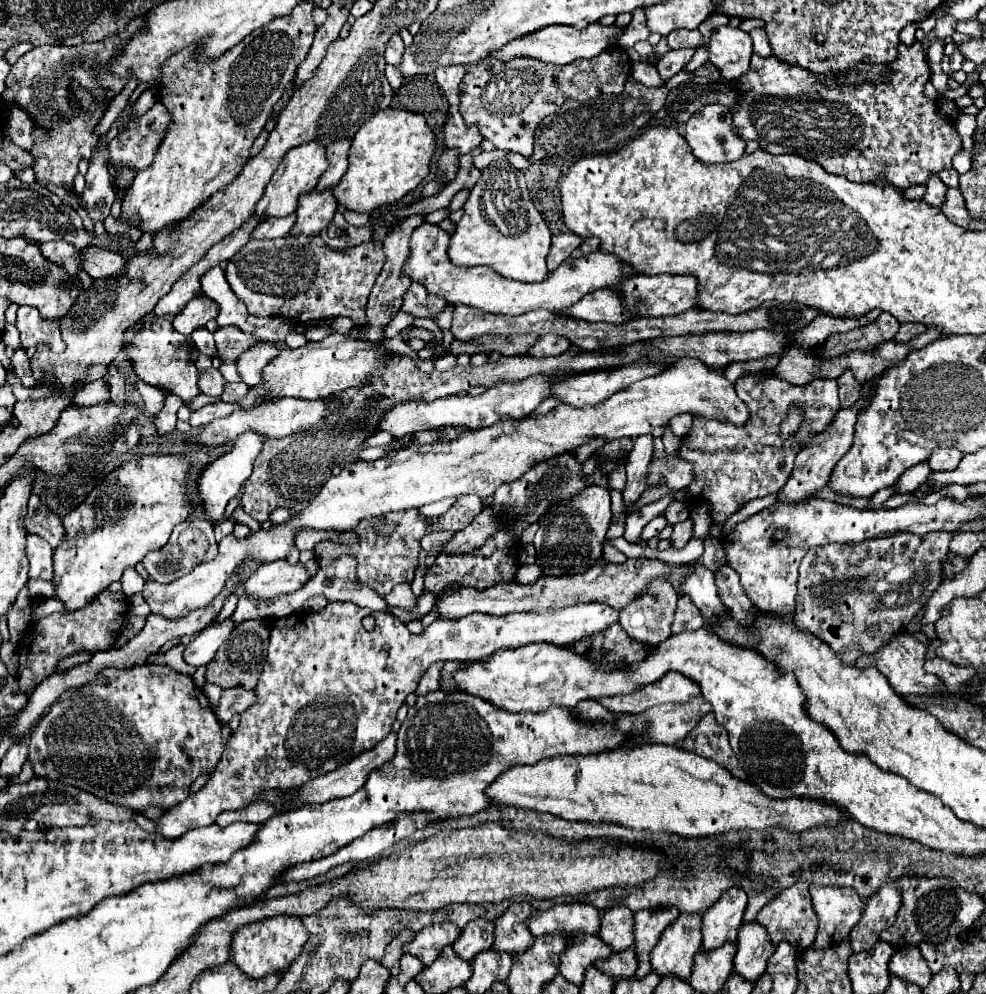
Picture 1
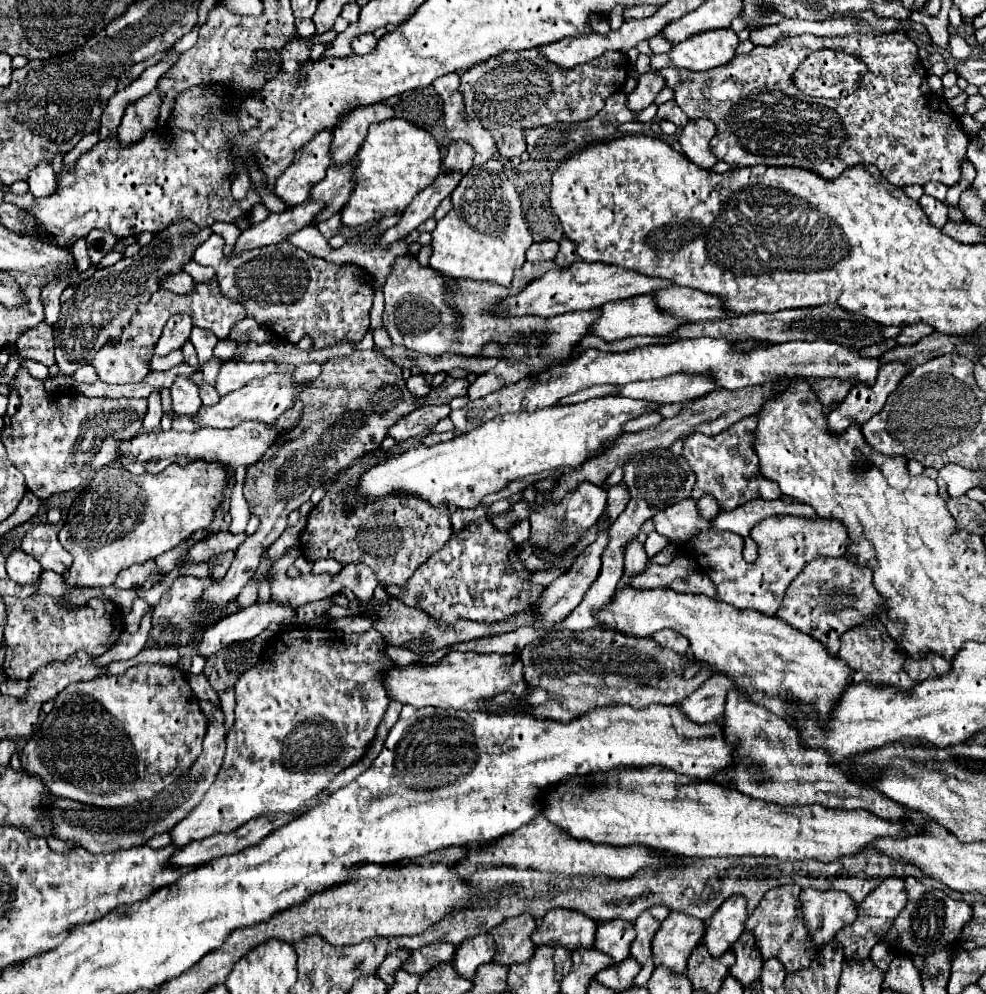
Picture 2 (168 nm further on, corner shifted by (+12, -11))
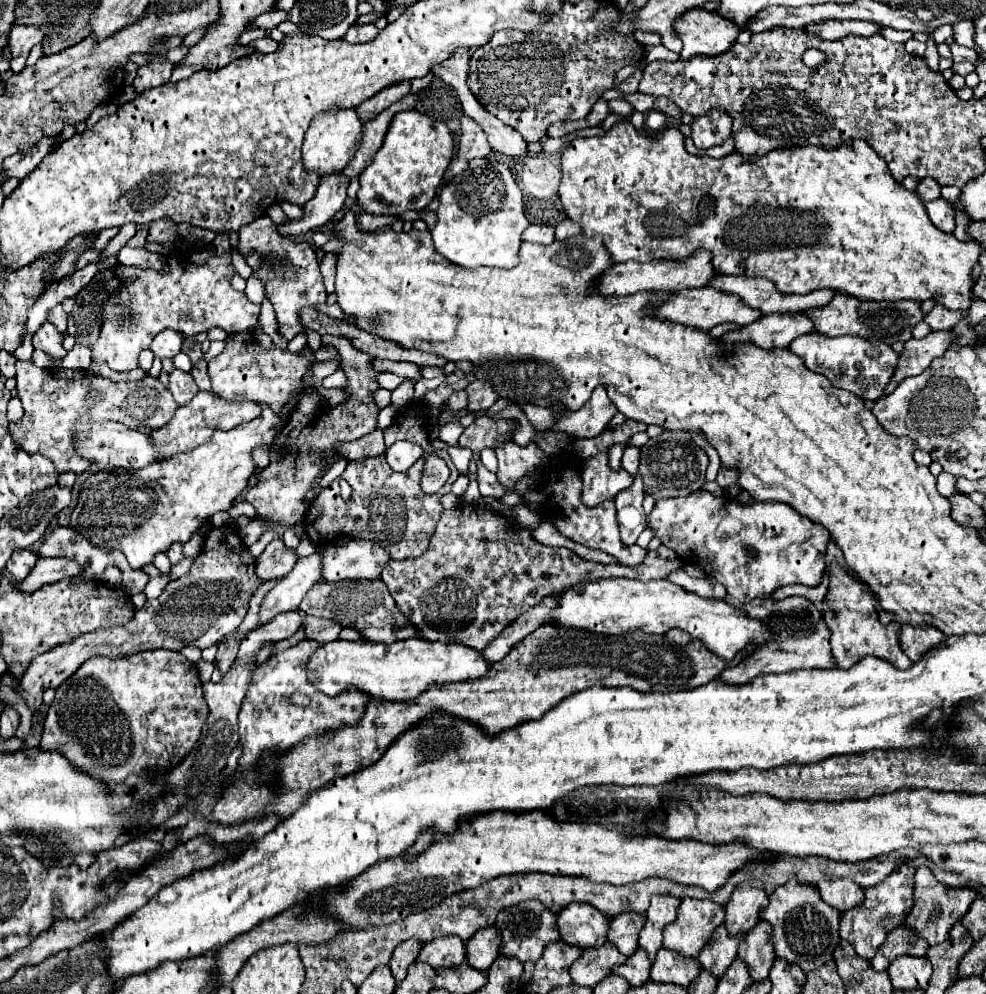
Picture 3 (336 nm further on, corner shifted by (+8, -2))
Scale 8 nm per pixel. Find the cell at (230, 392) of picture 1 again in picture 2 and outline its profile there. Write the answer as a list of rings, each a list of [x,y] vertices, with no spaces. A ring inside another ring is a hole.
[[[203,382],[201,384],[201,400],[203,400],[203,406],[213,406],[213,404],[217,404],[217,400],[221,400],[221,396],[213,386]]]

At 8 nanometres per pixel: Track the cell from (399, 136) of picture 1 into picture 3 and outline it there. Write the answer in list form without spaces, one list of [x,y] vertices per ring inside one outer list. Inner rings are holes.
[[[419,111],[397,113],[385,135],[383,147],[377,151],[371,165],[361,173],[357,205],[365,213],[375,215],[401,215],[409,209],[425,209],[441,187],[441,179],[453,155],[453,137],[443,121],[431,119]]]

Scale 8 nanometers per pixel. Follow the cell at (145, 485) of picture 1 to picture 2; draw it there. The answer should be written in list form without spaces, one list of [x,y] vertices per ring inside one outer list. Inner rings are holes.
[[[195,460],[187,466],[173,464],[161,474],[141,474],[133,476],[123,468],[107,466],[97,472],[89,486],[85,486],[69,508],[67,522],[59,530],[61,546],[73,556],[71,568],[63,574],[67,588],[87,588],[87,586],[111,586],[117,574],[131,564],[143,564],[159,554],[175,548],[179,542],[187,540],[195,530],[207,528],[215,508],[223,500],[223,488],[227,486],[227,468],[215,462]]]

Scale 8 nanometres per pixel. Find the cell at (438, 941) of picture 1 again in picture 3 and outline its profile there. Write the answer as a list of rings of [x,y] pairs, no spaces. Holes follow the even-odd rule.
[[[455,935],[433,939],[423,945],[419,953],[419,961],[431,965],[433,969],[459,967],[465,961],[465,943]]]

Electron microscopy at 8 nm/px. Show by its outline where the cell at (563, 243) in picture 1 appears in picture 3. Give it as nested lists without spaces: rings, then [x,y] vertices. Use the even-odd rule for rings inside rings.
[[[529,225],[523,231],[523,241],[529,243],[539,243],[539,245],[549,245],[555,241],[555,229],[549,225]]]

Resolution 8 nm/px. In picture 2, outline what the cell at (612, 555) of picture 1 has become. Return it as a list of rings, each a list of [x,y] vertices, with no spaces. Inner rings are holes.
[[[603,514],[601,520],[597,522],[597,540],[593,544],[589,544],[573,562],[573,566],[561,574],[543,594],[541,594],[541,600],[539,600],[539,606],[537,606],[537,614],[541,616],[541,620],[535,624],[535,628],[549,628],[553,624],[559,624],[569,612],[573,612],[577,608],[577,604],[583,600],[585,592],[591,588],[593,580],[597,580],[599,572],[601,572],[601,552],[605,550],[605,544],[607,544],[607,538],[609,538],[609,516]]]

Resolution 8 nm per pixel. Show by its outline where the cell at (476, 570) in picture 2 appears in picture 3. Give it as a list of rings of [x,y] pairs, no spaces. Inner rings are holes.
[[[461,503],[451,511],[443,511],[437,527],[431,535],[429,547],[423,555],[405,559],[405,561],[389,561],[381,573],[391,597],[395,599],[401,613],[421,631],[421,637],[427,641],[441,643],[461,643],[473,647],[475,651],[483,651],[489,641],[493,641],[513,619],[537,607],[545,597],[557,595],[585,579],[603,579],[603,577],[629,577],[639,581],[649,579],[665,579],[673,569],[683,569],[683,561],[665,545],[657,551],[649,551],[643,563],[637,567],[621,567],[621,565],[601,565],[593,561],[585,561],[575,551],[567,547],[545,547],[535,541],[529,531],[517,529],[515,523],[507,521],[503,515],[495,511],[483,509],[481,505]]]

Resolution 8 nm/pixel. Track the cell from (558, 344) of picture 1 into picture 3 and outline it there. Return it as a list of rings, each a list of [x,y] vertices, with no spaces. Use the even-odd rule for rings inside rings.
[[[474,380],[465,387],[467,395],[469,395],[469,405],[467,409],[477,413],[477,411],[485,411],[489,409],[495,401],[497,401],[497,395],[493,393],[493,387],[491,383],[483,380]]]

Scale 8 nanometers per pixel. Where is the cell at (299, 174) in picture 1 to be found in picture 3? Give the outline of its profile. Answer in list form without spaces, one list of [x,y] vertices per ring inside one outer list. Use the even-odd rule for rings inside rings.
[[[331,109],[321,115],[315,115],[313,123],[309,125],[305,133],[305,145],[303,145],[303,163],[307,171],[319,171],[321,175],[341,171],[347,167],[349,159],[353,159],[353,151],[361,143],[361,131],[363,131],[363,121],[357,115],[357,109]]]

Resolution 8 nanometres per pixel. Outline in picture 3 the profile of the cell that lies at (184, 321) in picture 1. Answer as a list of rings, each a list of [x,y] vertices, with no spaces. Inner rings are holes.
[[[165,329],[157,333],[149,349],[155,353],[155,357],[165,359],[165,357],[175,357],[181,351],[181,345],[183,345],[183,335],[173,329]]]

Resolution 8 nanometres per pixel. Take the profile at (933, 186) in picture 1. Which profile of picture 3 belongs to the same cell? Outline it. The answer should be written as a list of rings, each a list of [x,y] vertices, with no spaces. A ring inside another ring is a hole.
[[[939,197],[939,199],[931,201],[931,203],[927,203],[925,209],[927,209],[929,219],[933,221],[933,225],[937,229],[941,229],[945,233],[953,233],[953,229],[955,229],[955,211],[953,211],[949,201]]]

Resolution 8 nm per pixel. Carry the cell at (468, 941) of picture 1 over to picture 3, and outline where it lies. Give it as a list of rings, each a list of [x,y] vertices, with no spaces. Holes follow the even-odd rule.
[[[497,927],[477,931],[477,935],[473,935],[473,939],[469,939],[465,947],[467,947],[467,963],[473,969],[485,973],[501,951],[501,937],[497,933]]]

